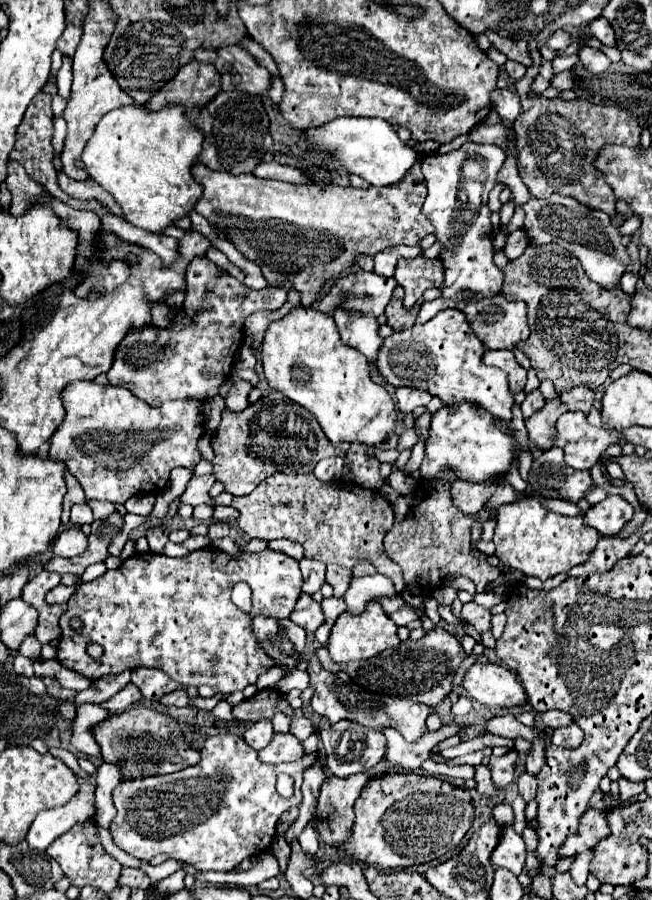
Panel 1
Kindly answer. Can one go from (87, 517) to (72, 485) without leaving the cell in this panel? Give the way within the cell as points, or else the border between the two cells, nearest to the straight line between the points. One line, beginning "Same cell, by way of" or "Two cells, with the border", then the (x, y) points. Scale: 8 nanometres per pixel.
Two cells, with the border (70, 525), (71, 507), (73, 507), (73, 505), (86, 502)

